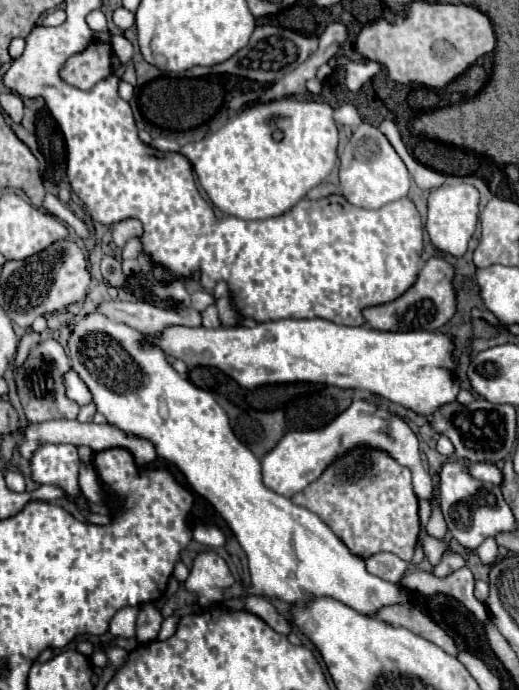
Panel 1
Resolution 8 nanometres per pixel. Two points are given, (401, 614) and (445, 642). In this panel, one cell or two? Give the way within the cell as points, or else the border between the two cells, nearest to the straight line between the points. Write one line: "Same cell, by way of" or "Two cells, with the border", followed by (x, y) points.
Same cell, by way of (423, 627)

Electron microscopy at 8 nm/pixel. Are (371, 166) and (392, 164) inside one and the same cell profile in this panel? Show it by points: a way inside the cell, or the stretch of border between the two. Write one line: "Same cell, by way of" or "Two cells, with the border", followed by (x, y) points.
Same cell, by way of (382, 166)

